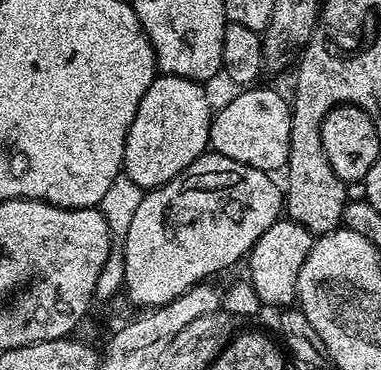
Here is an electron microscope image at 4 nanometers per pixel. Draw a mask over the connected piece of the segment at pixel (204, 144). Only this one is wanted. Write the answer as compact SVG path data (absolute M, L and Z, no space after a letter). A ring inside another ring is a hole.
M161 74L153 78L152 84L144 88L142 101L136 105L134 121L130 121L126 133L126 149L122 152L122 171L130 181L143 189L166 185L182 169L209 150L210 125L214 107L208 104L208 95L201 84L186 77Z

